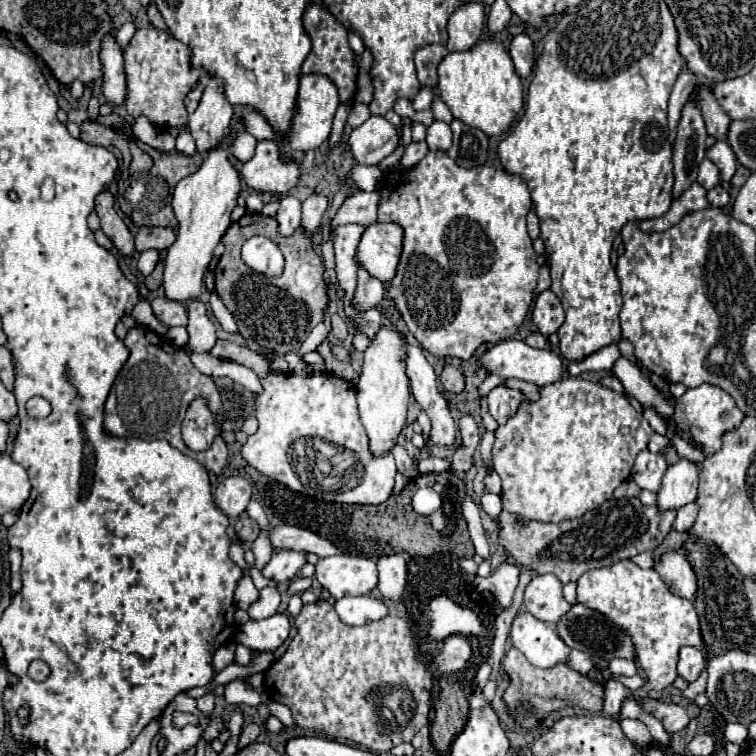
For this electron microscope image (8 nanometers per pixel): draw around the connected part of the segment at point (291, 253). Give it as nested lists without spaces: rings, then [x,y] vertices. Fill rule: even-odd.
[[[259,212],[245,214],[239,222],[233,222],[229,230],[223,234],[221,242],[225,244],[225,252],[215,268],[215,286],[223,304],[235,316],[239,326],[239,334],[247,340],[255,340],[259,346],[269,348],[273,352],[285,354],[289,350],[297,350],[309,332],[323,322],[329,294],[327,282],[323,278],[323,260],[313,250],[311,240],[299,228],[293,236],[285,238],[277,232],[277,220],[271,216],[263,216]],[[255,236],[267,236],[273,240],[285,256],[283,274],[277,278],[251,272],[251,268],[241,260],[241,244]]]

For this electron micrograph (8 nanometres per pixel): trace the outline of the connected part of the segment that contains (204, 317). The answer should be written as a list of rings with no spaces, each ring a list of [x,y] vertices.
[[[191,300],[187,304],[187,314],[189,314],[189,346],[195,352],[209,352],[215,346],[215,324],[207,314],[207,306],[199,300]]]

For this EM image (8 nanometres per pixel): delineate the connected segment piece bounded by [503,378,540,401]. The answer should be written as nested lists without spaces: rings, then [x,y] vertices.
[[[507,379],[504,386],[521,390],[525,397],[530,401],[537,401],[540,397],[540,387],[518,379]]]

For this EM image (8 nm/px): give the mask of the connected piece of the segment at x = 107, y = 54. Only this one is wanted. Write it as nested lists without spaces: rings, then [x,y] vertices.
[[[113,36],[103,40],[103,94],[111,104],[125,102],[125,74],[123,74],[123,52]]]

